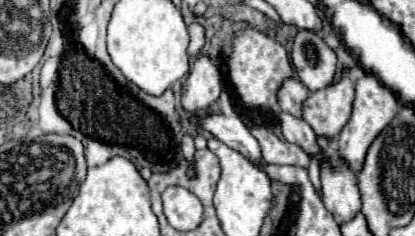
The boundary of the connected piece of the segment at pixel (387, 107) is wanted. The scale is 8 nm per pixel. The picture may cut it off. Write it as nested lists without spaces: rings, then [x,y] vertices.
[[[365,74],[357,80],[353,114],[337,138],[337,152],[351,166],[351,170],[359,172],[363,168],[363,160],[365,160],[369,144],[393,120],[393,116],[397,114],[397,108],[399,108],[397,96],[389,88],[385,88],[373,74]]]

